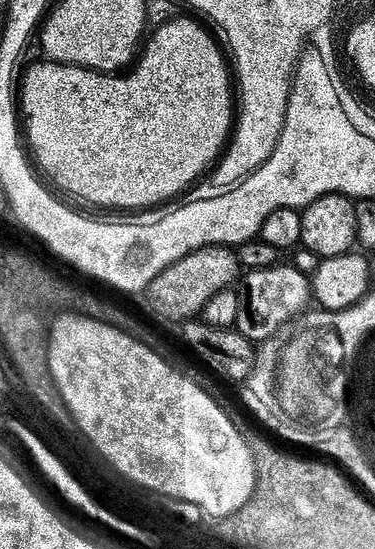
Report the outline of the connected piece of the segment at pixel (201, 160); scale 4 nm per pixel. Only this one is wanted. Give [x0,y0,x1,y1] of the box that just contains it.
[19,16,235,212]

